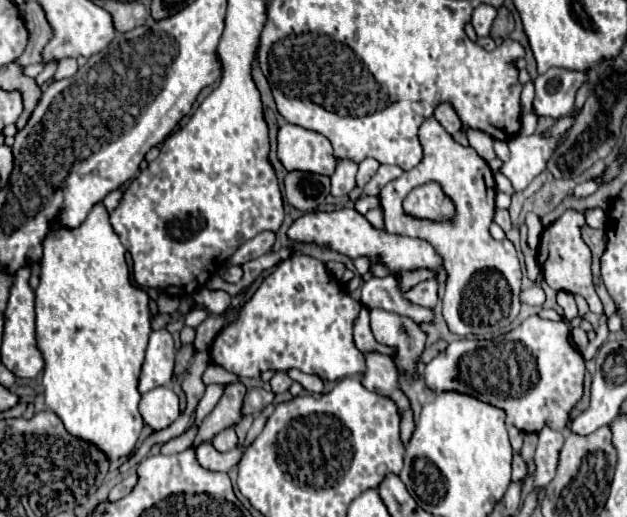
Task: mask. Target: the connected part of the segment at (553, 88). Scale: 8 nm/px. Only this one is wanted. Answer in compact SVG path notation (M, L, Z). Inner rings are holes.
M552 67L546 73L538 75L534 81L536 115L548 115L548 117L568 115L574 107L578 89L586 81L588 81L586 71L570 71L562 67Z

